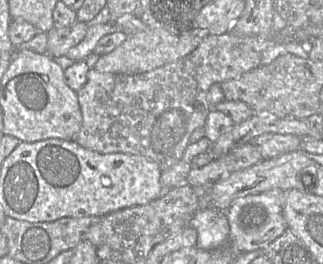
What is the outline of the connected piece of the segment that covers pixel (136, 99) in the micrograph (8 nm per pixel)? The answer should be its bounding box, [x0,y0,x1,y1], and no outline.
[73,32,279,171]

